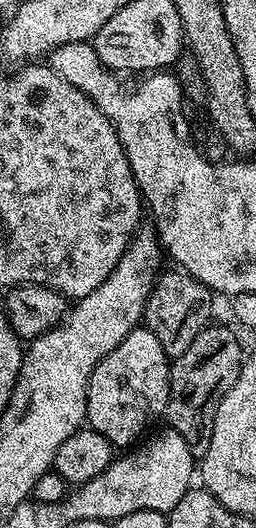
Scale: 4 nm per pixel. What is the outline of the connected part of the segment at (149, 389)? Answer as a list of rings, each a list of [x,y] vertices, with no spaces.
[[[145,329],[131,331],[89,377],[86,422],[90,430],[104,435],[116,448],[130,448],[134,439],[166,412],[170,384],[171,363],[165,349],[161,349],[161,341]]]

